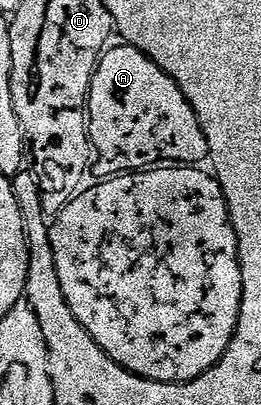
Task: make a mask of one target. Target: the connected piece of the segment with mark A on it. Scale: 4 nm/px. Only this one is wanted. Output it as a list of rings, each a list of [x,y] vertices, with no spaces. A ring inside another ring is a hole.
[[[123,49],[118,52],[111,52],[110,56],[103,62],[99,76],[95,76],[95,92],[91,92],[91,132],[95,132],[95,144],[99,148],[107,151],[101,158],[99,168],[107,175],[91,186],[91,192],[87,196],[79,196],[63,216],[59,216],[59,224],[55,224],[55,241],[53,246],[53,262],[57,262],[57,278],[61,278],[61,290],[65,294],[65,302],[69,302],[69,310],[85,326],[85,330],[105,350],[113,362],[120,364],[125,370],[129,370],[135,376],[140,376],[146,380],[156,380],[162,384],[188,384],[191,380],[196,380],[201,374],[205,374],[217,363],[225,354],[229,342],[235,333],[235,327],[239,321],[239,311],[243,301],[243,271],[239,265],[239,243],[235,228],[231,225],[231,215],[227,209],[227,204],[223,200],[223,191],[219,183],[212,183],[205,178],[196,180],[181,173],[186,164],[195,164],[199,156],[203,156],[203,151],[207,146],[201,146],[197,142],[199,138],[187,138],[189,142],[173,142],[171,154],[161,154],[159,160],[149,160],[143,166],[129,166],[127,158],[131,154],[125,154],[131,146],[129,142],[141,144],[141,126],[147,126],[147,104],[151,106],[151,94],[157,94],[157,74],[165,74],[161,66],[154,64],[141,50],[135,52]],[[113,150],[118,150],[120,155],[114,156]],[[167,170],[174,170],[173,176],[167,176]]]

